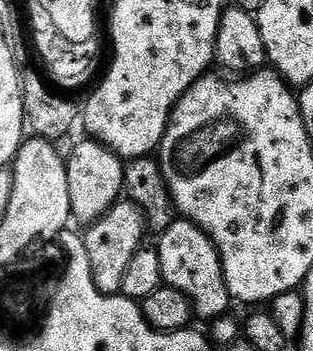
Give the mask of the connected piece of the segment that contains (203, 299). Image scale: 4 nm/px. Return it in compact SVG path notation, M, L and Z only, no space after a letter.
M175 219L158 241L163 283L181 291L181 295L189 299L192 314L196 318L204 317L204 322L210 323L215 318L224 316L230 310L227 308L233 305L233 298L227 290L219 253L205 230L198 229L192 221Z

